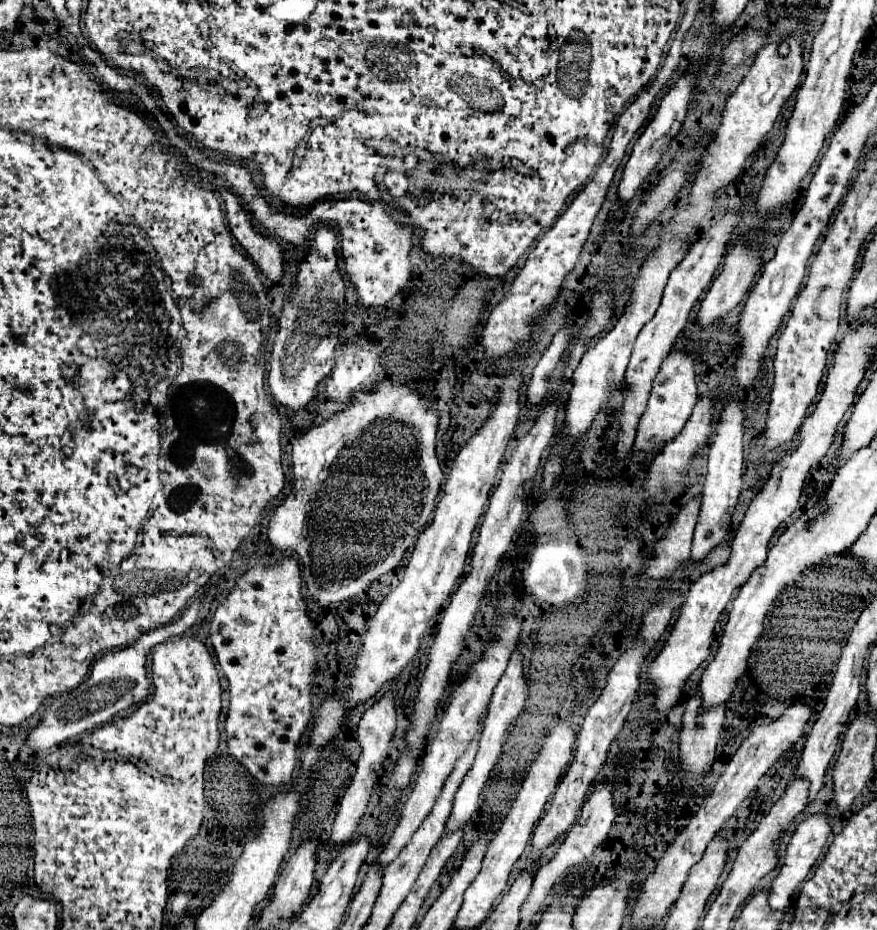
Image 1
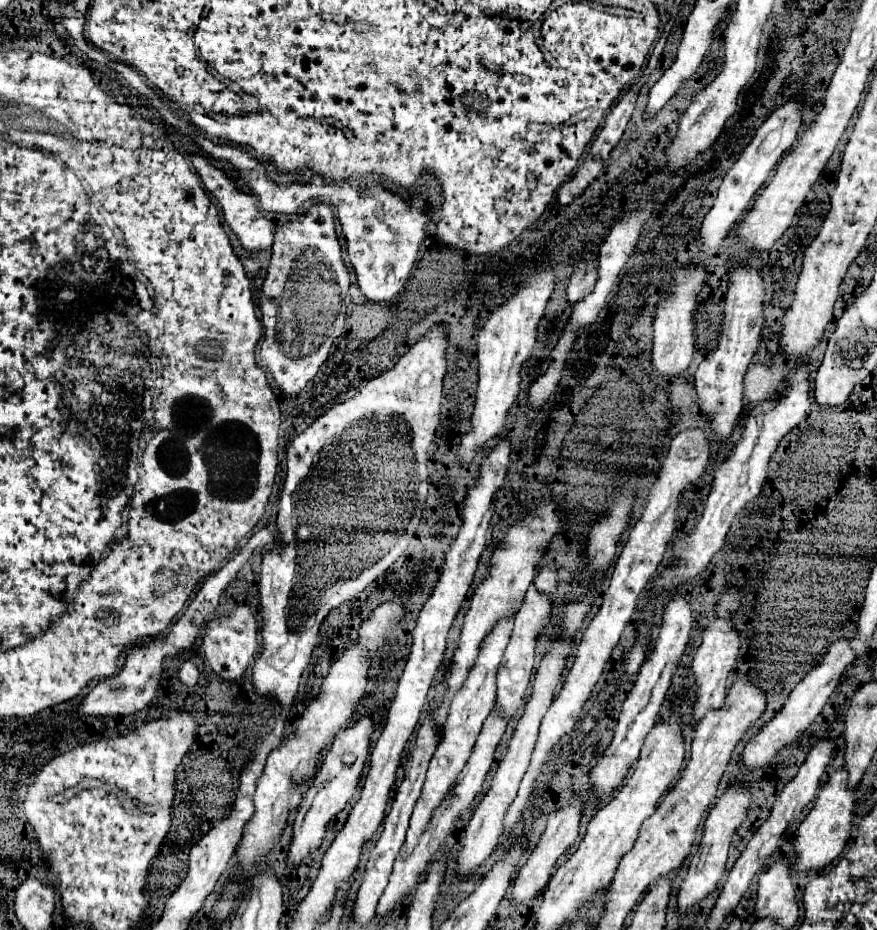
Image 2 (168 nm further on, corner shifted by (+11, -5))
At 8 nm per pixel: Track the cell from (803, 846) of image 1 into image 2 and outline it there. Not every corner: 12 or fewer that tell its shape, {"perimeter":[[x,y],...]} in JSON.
{"perimeter":[[847,770],[821,788],[793,838],[797,870],[823,868],[851,838]]}

